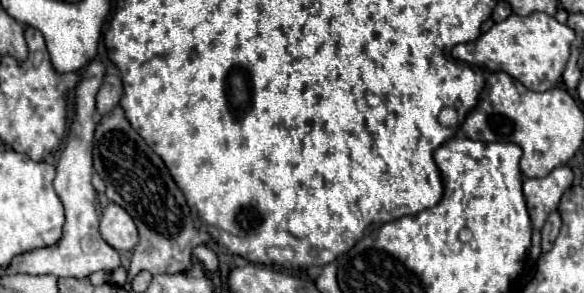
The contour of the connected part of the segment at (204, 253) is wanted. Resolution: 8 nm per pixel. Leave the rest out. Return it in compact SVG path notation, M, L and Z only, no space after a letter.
M200 245L200 247L193 249L192 256L204 265L204 269L206 269L208 273L214 273L214 271L218 269L218 257L216 257L216 253L214 253L210 247Z

